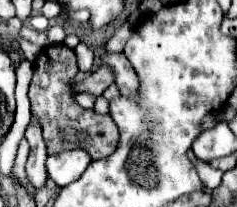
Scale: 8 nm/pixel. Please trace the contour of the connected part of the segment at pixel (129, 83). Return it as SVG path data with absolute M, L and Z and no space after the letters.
M105 54L103 64L111 66L115 72L115 84L119 86L123 96L135 96L137 88L139 88L139 78L131 66L131 62L127 62L125 54Z

